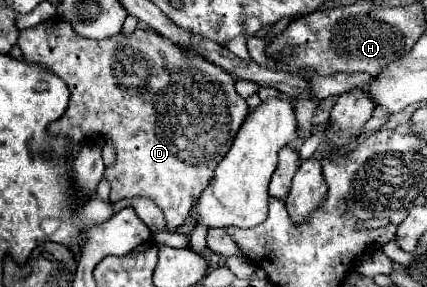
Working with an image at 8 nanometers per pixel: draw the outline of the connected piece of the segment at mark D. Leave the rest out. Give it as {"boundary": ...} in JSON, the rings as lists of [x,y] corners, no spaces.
{"boundary":[[[53,19],[23,29],[19,35],[19,47],[25,61],[45,65],[49,71],[61,77],[71,91],[67,111],[49,127],[53,135],[65,135],[73,139],[71,151],[95,135],[107,135],[113,139],[117,161],[105,171],[105,177],[111,181],[111,203],[117,203],[125,197],[143,195],[153,199],[163,209],[169,231],[175,231],[179,225],[183,225],[189,209],[209,185],[217,163],[225,157],[237,131],[249,115],[245,99],[235,91],[235,77],[227,71],[221,71],[221,67],[209,63],[203,57],[181,51],[179,45],[155,33],[153,29],[135,29],[129,37],[117,33],[109,39],[93,41],[73,33],[71,23]]]}

